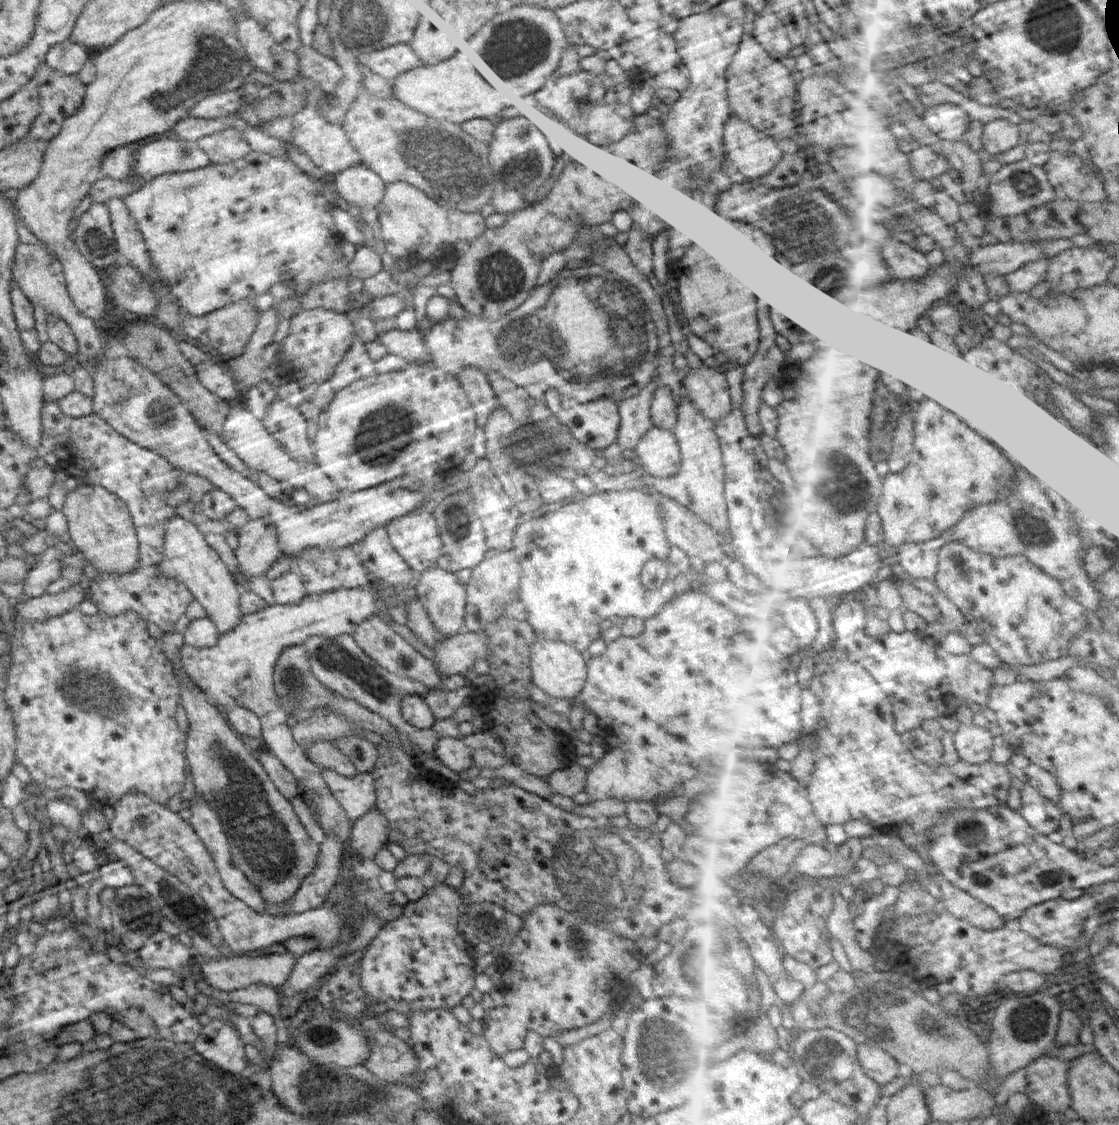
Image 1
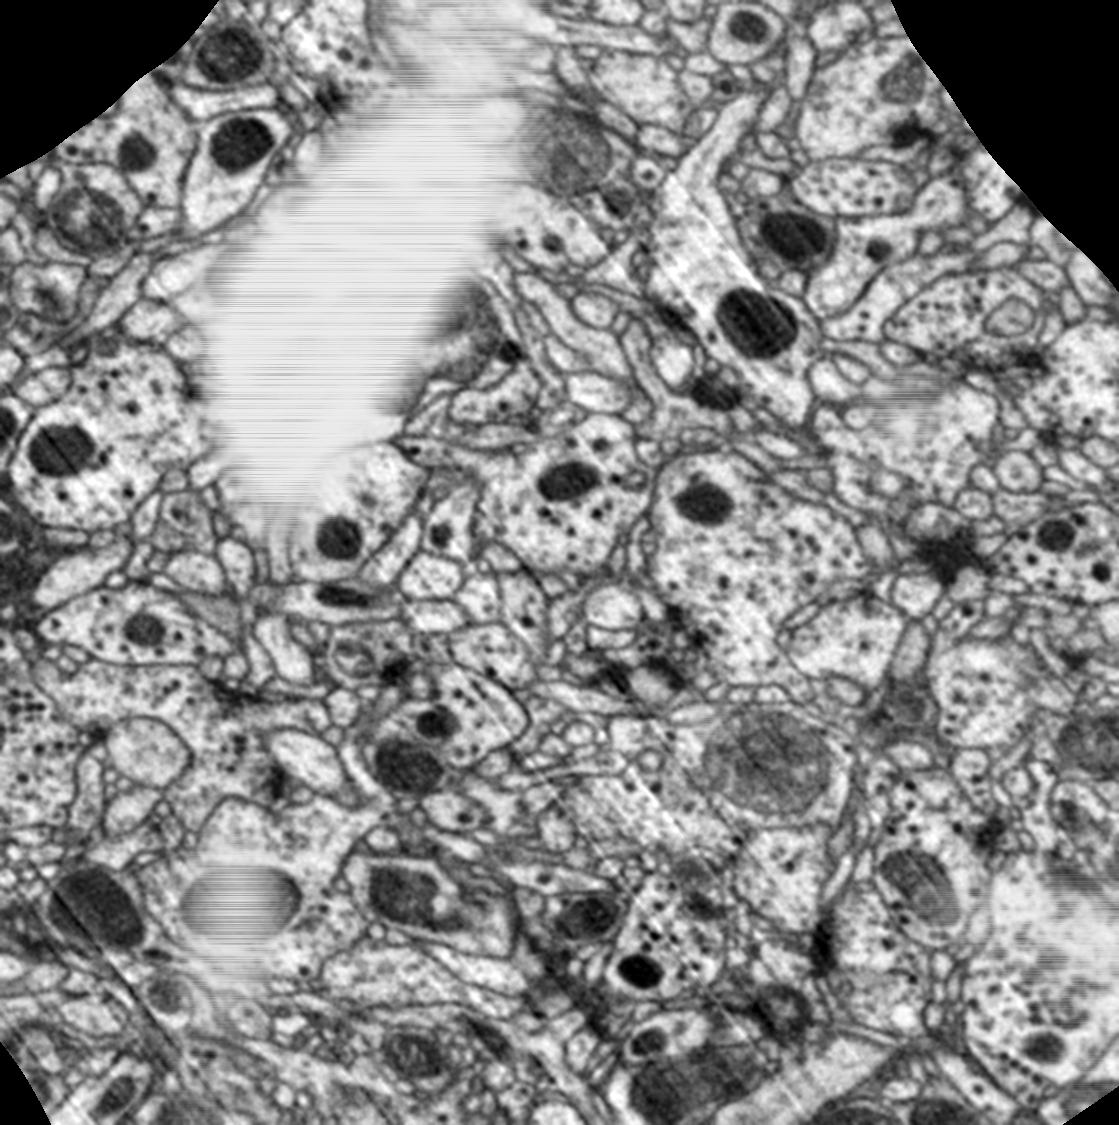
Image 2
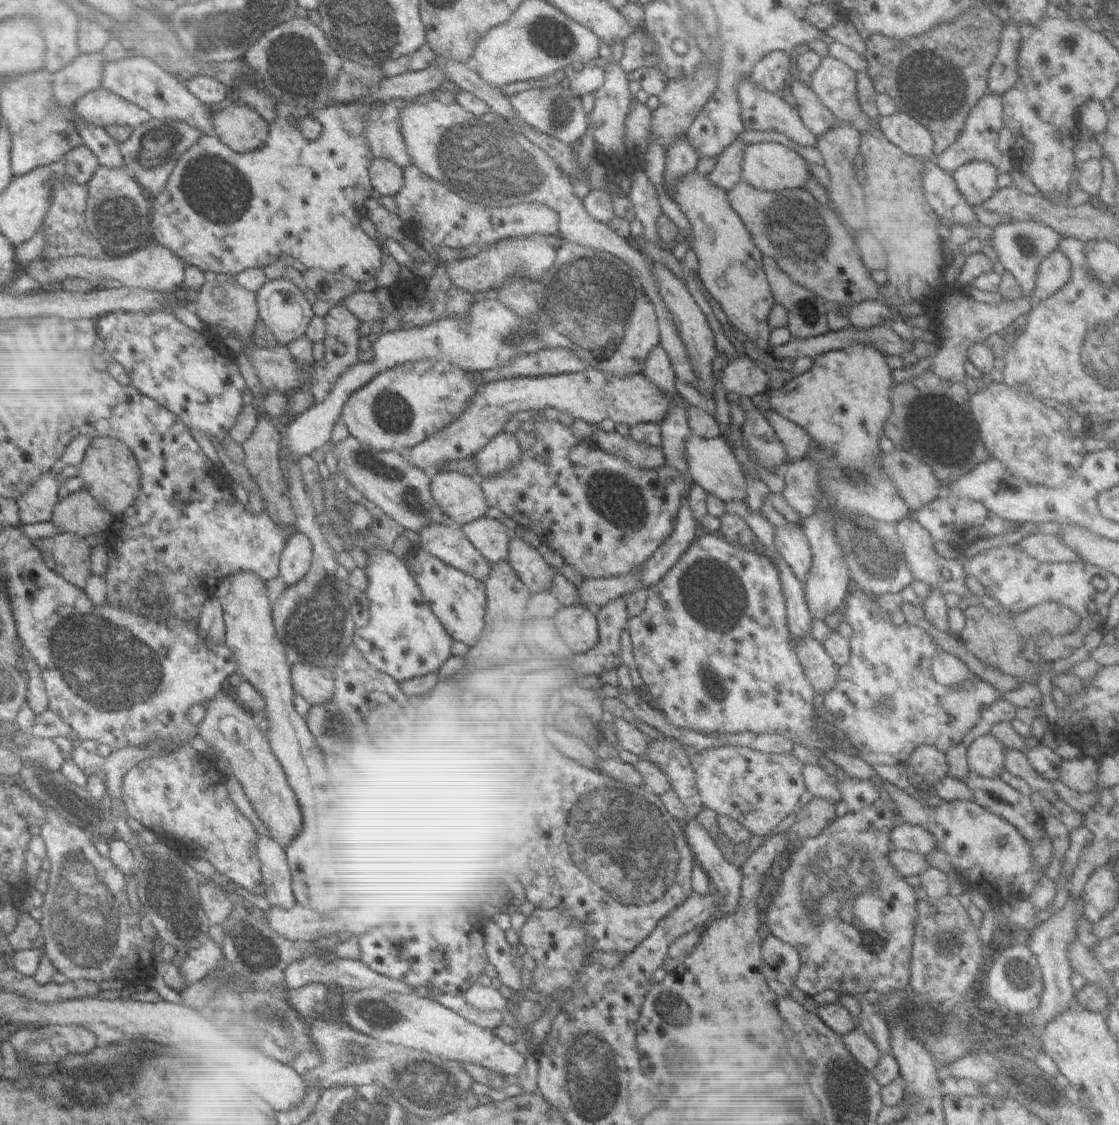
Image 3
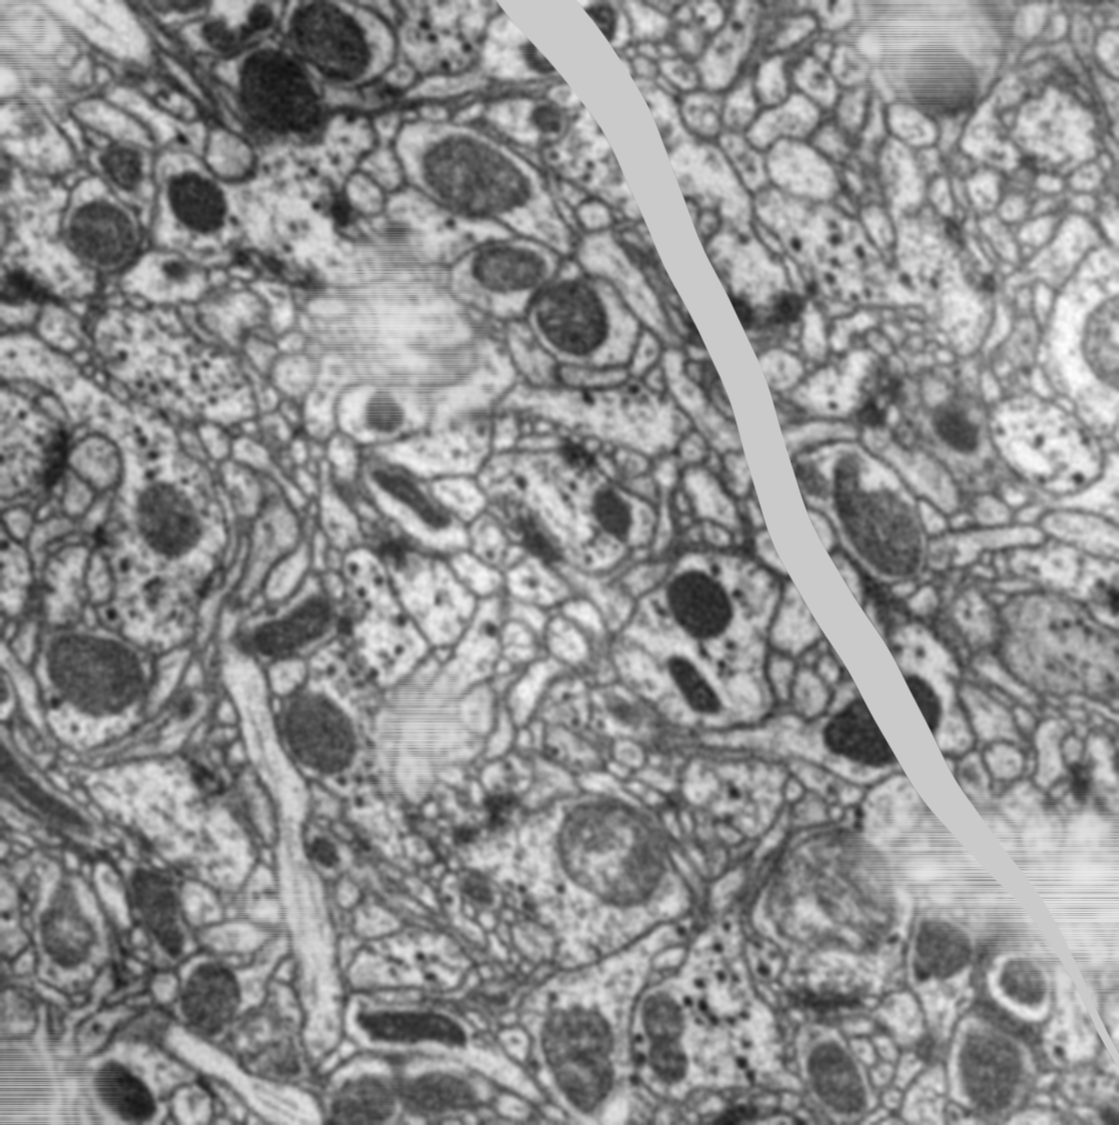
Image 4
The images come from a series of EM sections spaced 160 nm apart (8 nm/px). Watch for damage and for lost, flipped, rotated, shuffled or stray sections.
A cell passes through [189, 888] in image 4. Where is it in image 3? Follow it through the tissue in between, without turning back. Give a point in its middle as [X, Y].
[217, 907]

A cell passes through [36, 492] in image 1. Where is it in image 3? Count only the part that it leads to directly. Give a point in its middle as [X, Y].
[35, 507]

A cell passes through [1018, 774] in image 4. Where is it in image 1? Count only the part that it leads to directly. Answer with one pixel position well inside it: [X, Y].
[975, 745]

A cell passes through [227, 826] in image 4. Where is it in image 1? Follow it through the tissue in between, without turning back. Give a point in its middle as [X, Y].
[156, 832]

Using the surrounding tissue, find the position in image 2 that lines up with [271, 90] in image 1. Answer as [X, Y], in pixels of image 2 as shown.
[50, 315]

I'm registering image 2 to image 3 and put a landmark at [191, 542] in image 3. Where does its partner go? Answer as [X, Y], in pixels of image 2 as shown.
[244, 754]

